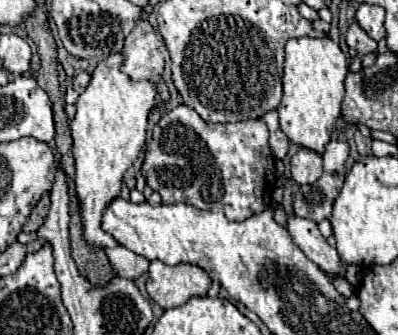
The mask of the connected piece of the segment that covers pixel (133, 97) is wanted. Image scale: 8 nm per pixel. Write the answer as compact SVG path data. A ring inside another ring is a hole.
M113 54L97 64L91 74L91 84L77 100L77 114L71 122L73 156L75 156L75 190L79 198L83 238L95 248L115 248L117 240L101 228L105 204L115 200L121 192L123 174L133 166L145 146L147 116L155 106L157 90L151 82L133 82L127 74L119 72L121 54Z

